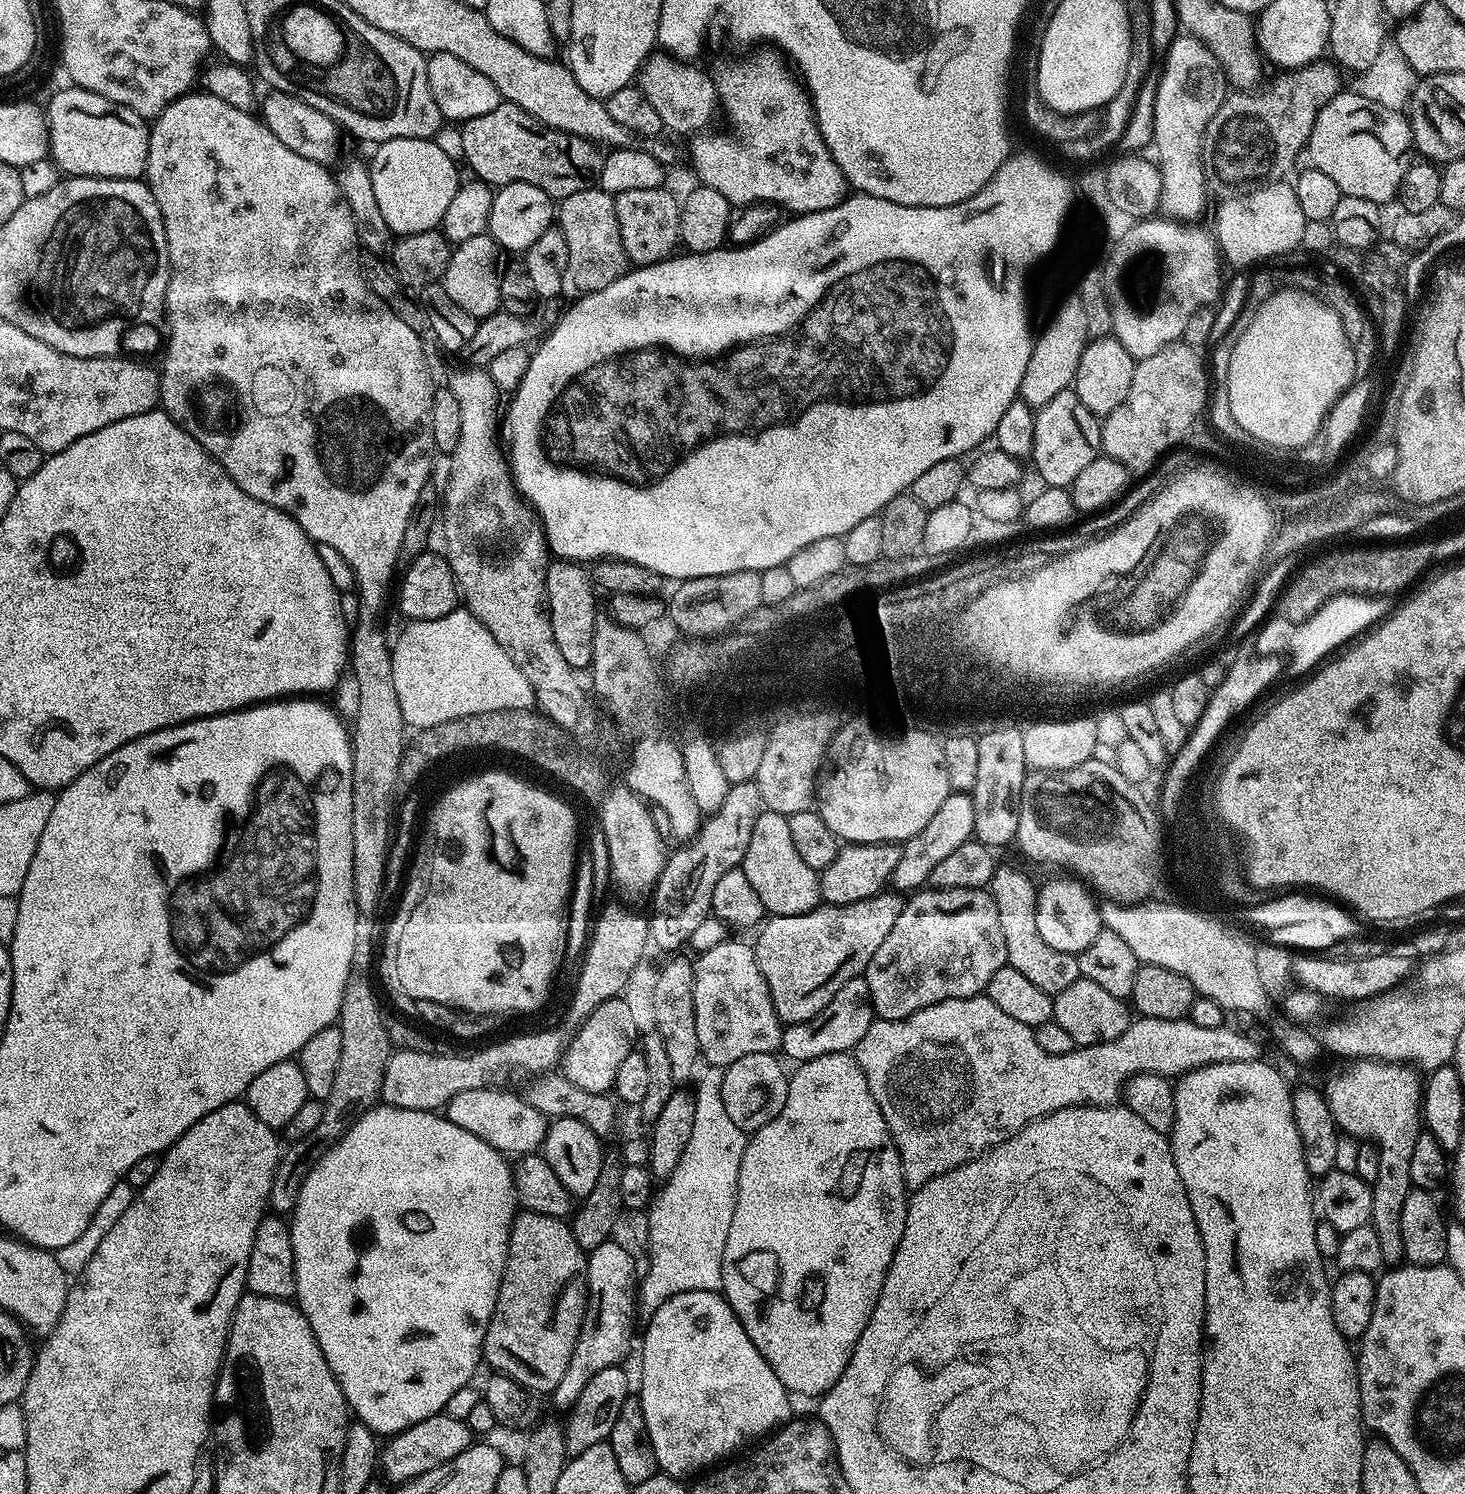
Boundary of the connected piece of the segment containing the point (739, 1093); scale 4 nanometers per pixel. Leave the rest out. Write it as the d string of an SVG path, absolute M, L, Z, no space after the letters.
M770 1052L743 1055L723 1071L720 1087L723 1106L730 1122L746 1134L769 1124L785 1105L789 1077L777 1058L779 1057L775 1053Z

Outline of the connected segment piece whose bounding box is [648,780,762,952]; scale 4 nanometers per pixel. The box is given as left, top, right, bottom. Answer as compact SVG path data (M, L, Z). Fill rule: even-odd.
M755 780L738 782L729 787L726 798L722 798L722 806L714 813L703 817L700 828L696 833L679 845L676 853L669 855L664 862L662 874L656 879L652 892L652 912L648 916L648 934L653 945L657 944L664 952L672 952L675 948L684 948L690 934L700 925L702 918L706 918L712 910L714 886L722 879L726 870L741 867L746 854L746 846L750 842L750 834L754 830L754 822L760 816L762 805L758 786Z

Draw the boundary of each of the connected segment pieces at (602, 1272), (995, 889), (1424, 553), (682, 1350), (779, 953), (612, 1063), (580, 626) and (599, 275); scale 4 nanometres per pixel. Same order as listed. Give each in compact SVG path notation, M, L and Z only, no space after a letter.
M608 1239L597 1249L587 1253L588 1258L588 1305L582 1322L582 1330L578 1334L578 1342L574 1346L574 1354L570 1358L570 1366L566 1366L566 1374L562 1374L562 1382L550 1393L553 1400L563 1410L571 1409L576 1403L578 1394L586 1387L586 1382L594 1378L601 1370L615 1368L621 1363L620 1359L628 1352L632 1344L632 1320L628 1316L636 1316L638 1312L638 1272L632 1256L620 1244L615 1244L615 1239Z
M1000 866L992 875L990 891L998 906L998 918L1002 921L1002 934L1006 937L1007 967L1018 970L1018 974L1023 974L1029 982L1034 982L1034 986L1038 986L1038 990L1046 990L1053 998L1062 990L1066 990L1066 986L1074 986L1074 982L1081 979L1078 970L1078 955L1054 950L1054 946L1046 946L1046 942L1042 942L1042 934L1038 934L1038 914L1036 913L1038 888L1037 885L1032 885L1031 878L1018 868Z
M1413 543L1404 548L1348 548L1345 552L1320 556L1313 564L1304 569L1301 567L1288 580L1275 602L1275 611L1280 618L1300 624L1310 619L1332 597L1344 593L1391 597L1392 592L1400 592L1404 587L1417 583L1412 572L1423 573L1432 564L1428 556L1433 559L1432 548L1415 548Z
M694 1290L693 1292L683 1292L677 1296L671 1296L666 1303L658 1306L655 1314L647 1317L646 1324L648 1324L648 1329L644 1332L644 1349L640 1352L640 1392L638 1391L638 1399L642 1406L642 1414L646 1418L646 1430L650 1434L650 1442L654 1446L656 1466L663 1475L677 1478L692 1475L692 1477L695 1477L697 1474L727 1461L731 1457L728 1456L731 1452L736 1452L739 1448L744 1447L744 1449L747 1449L749 1447L747 1444L751 1440L757 1439L756 1441L759 1441L793 1419L793 1397L788 1389L782 1386L778 1374L774 1374L774 1370L770 1370L770 1362L766 1362L766 1358L762 1358L758 1346L754 1346L754 1342L750 1342L750 1334L746 1334L742 1322L738 1322L734 1310L729 1306L723 1295Z
M885 890L870 898L862 898L862 902L849 904L821 903L814 910L797 916L772 916L759 925L755 933L754 947L756 961L762 970L762 978L766 978L766 986L770 990L770 998L781 1025L787 1026L806 1022L814 1018L827 1004L846 986L846 982L855 976L863 976L870 958L878 951L878 946L890 934L894 922L898 922L898 914L902 914L905 906L903 899L895 896L897 893Z
M624 998L607 1000L590 1014L583 1024L575 1029L562 1057L562 1075L570 1078L574 1086L590 1090L590 1094L608 1094L614 1089L614 1078L626 1059L626 1054L634 1050L638 1040L636 1032L636 1012Z
M552 562L548 573L544 575L546 593L546 611L548 621L554 632L554 642L562 650L562 658L577 670L584 670L592 663L594 654L594 630L598 613L596 613L596 596L593 581L583 572L576 562Z
M593 186L586 190L578 190L578 194L570 194L558 204L558 226L566 238L566 244L570 246L570 262L568 263L567 283L577 288L577 293L597 292L610 282L614 282L625 272L629 271L630 261L623 246L622 230L618 226L618 214L616 213L616 197L611 192L603 192L599 186Z

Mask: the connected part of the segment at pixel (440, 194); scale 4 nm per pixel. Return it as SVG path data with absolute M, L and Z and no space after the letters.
M394 138L375 149L376 157L370 160L375 201L378 202L386 226L397 237L431 232L439 229L444 222L444 215L459 190L460 184L457 174L457 161L446 158L442 150L438 150L435 139L419 140L418 138Z

